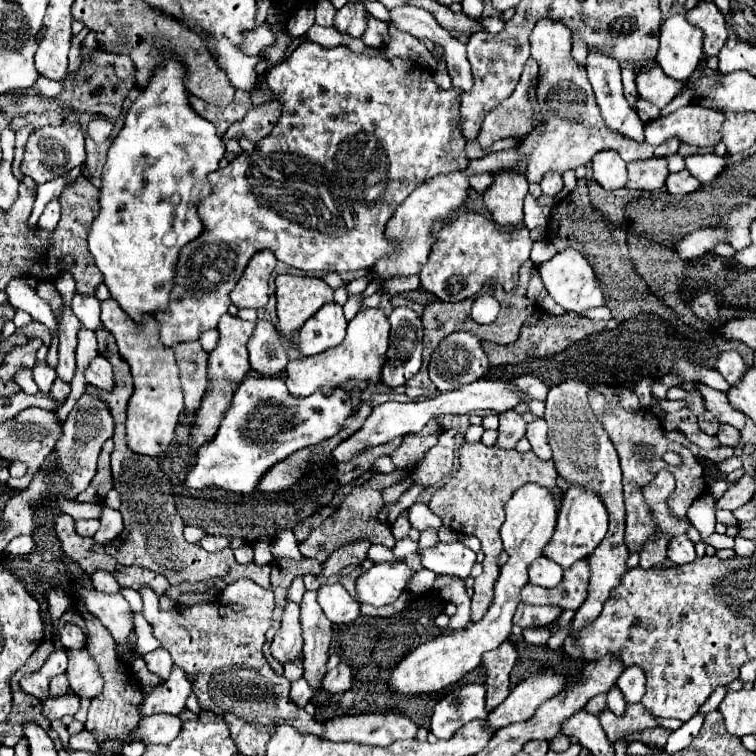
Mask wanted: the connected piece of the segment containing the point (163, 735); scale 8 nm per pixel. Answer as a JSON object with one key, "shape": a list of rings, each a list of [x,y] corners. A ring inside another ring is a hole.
{"shape":[[[154,714],[154,716],[146,716],[142,724],[136,728],[136,732],[138,732],[138,740],[158,744],[158,742],[172,742],[178,736],[180,726],[182,720],[178,716]]]}

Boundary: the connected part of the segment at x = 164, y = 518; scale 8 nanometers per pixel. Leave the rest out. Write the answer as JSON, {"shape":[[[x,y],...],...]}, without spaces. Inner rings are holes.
{"shape":[[[100,328],[96,332],[98,336],[98,352],[113,365],[114,378],[116,378],[116,386],[114,392],[104,392],[100,388],[94,386],[86,386],[84,392],[98,396],[100,400],[104,400],[112,412],[114,418],[114,452],[112,452],[112,476],[114,476],[114,488],[122,494],[122,516],[124,516],[124,530],[122,534],[106,544],[106,552],[118,560],[118,564],[124,566],[138,566],[138,568],[148,568],[156,574],[162,574],[168,578],[170,584],[182,584],[182,582],[200,582],[200,580],[212,580],[212,578],[220,578],[226,584],[232,584],[240,578],[250,578],[252,582],[260,584],[262,588],[271,589],[270,581],[270,564],[256,566],[254,562],[242,566],[234,560],[234,554],[230,548],[210,554],[206,550],[202,550],[200,546],[194,546],[190,542],[184,540],[182,530],[184,530],[184,522],[180,520],[176,506],[174,506],[174,494],[172,494],[172,484],[168,482],[166,476],[162,476],[162,470],[158,468],[158,464],[154,462],[154,458],[150,456],[140,456],[134,454],[128,444],[126,444],[126,428],[124,428],[124,420],[126,420],[126,408],[128,408],[128,400],[134,392],[132,386],[132,374],[130,374],[130,366],[128,362],[120,356],[118,348],[116,348],[116,340],[114,336]]]}

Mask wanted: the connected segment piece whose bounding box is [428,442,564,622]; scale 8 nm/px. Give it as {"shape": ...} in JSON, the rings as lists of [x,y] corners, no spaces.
{"shape":[[[464,442],[460,448],[460,470],[454,478],[450,478],[444,486],[440,486],[432,500],[430,510],[438,514],[444,522],[444,526],[456,530],[458,534],[476,536],[482,542],[484,552],[484,574],[474,580],[474,596],[472,596],[472,622],[482,620],[484,612],[492,604],[494,596],[494,582],[500,574],[498,556],[502,552],[502,540],[500,540],[500,526],[504,522],[504,504],[512,496],[516,488],[520,488],[526,482],[536,482],[548,492],[552,492],[556,500],[556,508],[560,508],[564,492],[556,488],[556,468],[554,460],[540,460],[534,452],[516,452],[516,450],[498,450],[498,448],[486,448],[482,442],[468,444]]]}

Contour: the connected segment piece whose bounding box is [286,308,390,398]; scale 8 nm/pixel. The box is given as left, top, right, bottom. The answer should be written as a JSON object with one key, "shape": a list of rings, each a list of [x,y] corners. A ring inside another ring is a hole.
{"shape":[[[370,308],[364,312],[358,312],[350,324],[346,338],[340,346],[322,352],[320,356],[310,356],[306,360],[292,360],[286,366],[286,386],[288,392],[294,398],[306,398],[312,392],[320,390],[324,394],[332,394],[334,388],[342,388],[348,380],[358,382],[380,382],[382,366],[386,362],[386,350],[388,350],[388,318],[380,308]]]}

